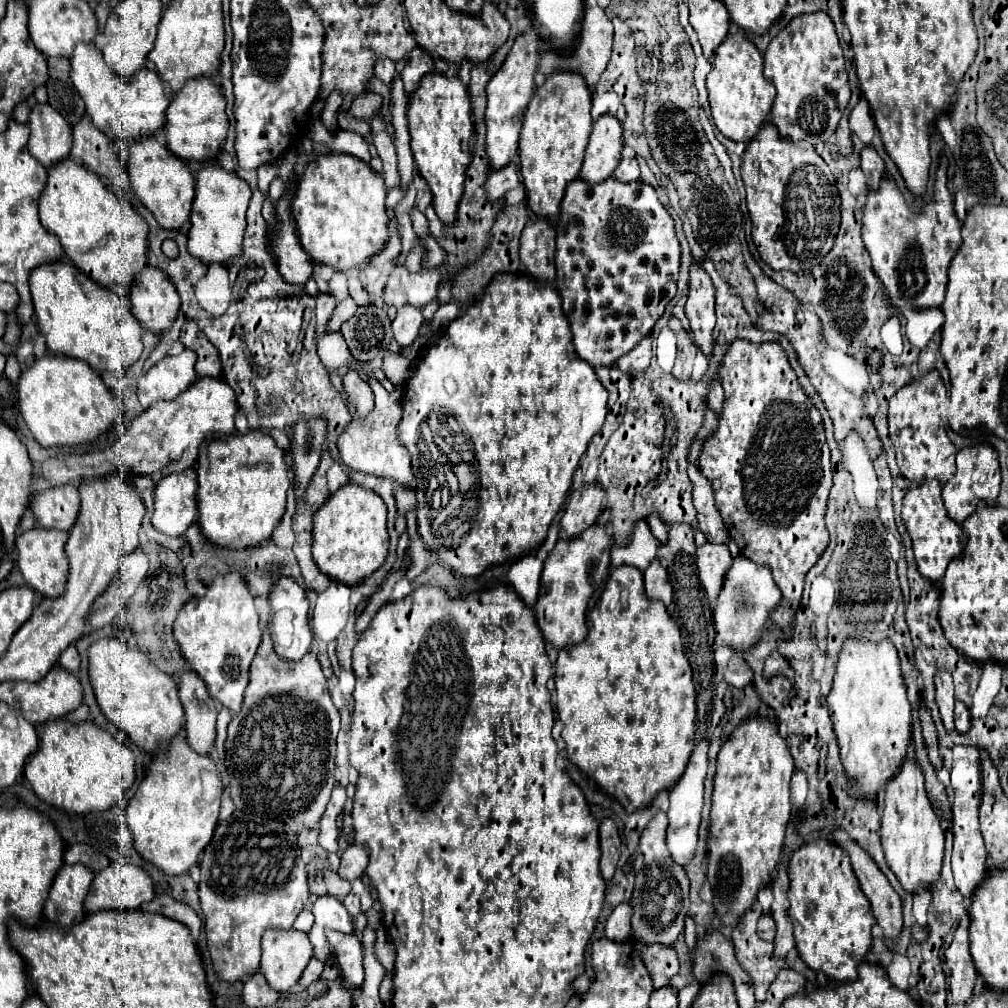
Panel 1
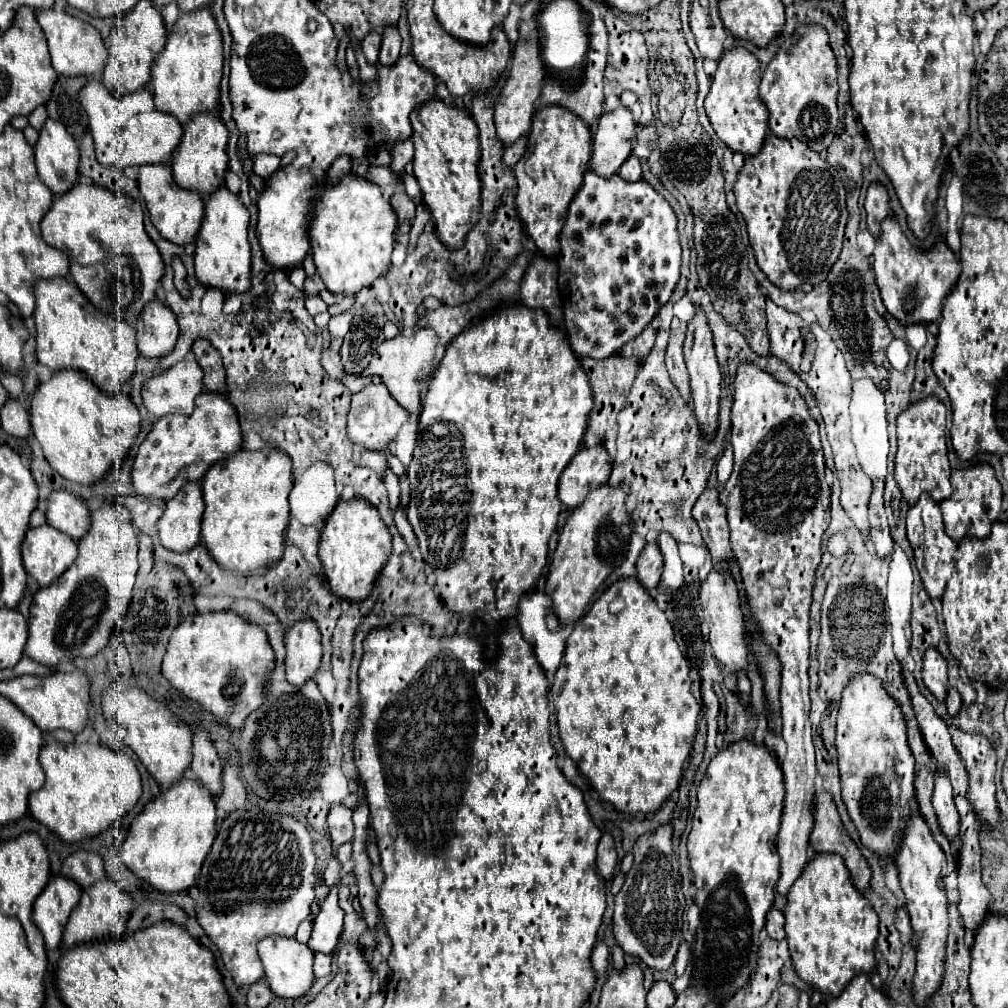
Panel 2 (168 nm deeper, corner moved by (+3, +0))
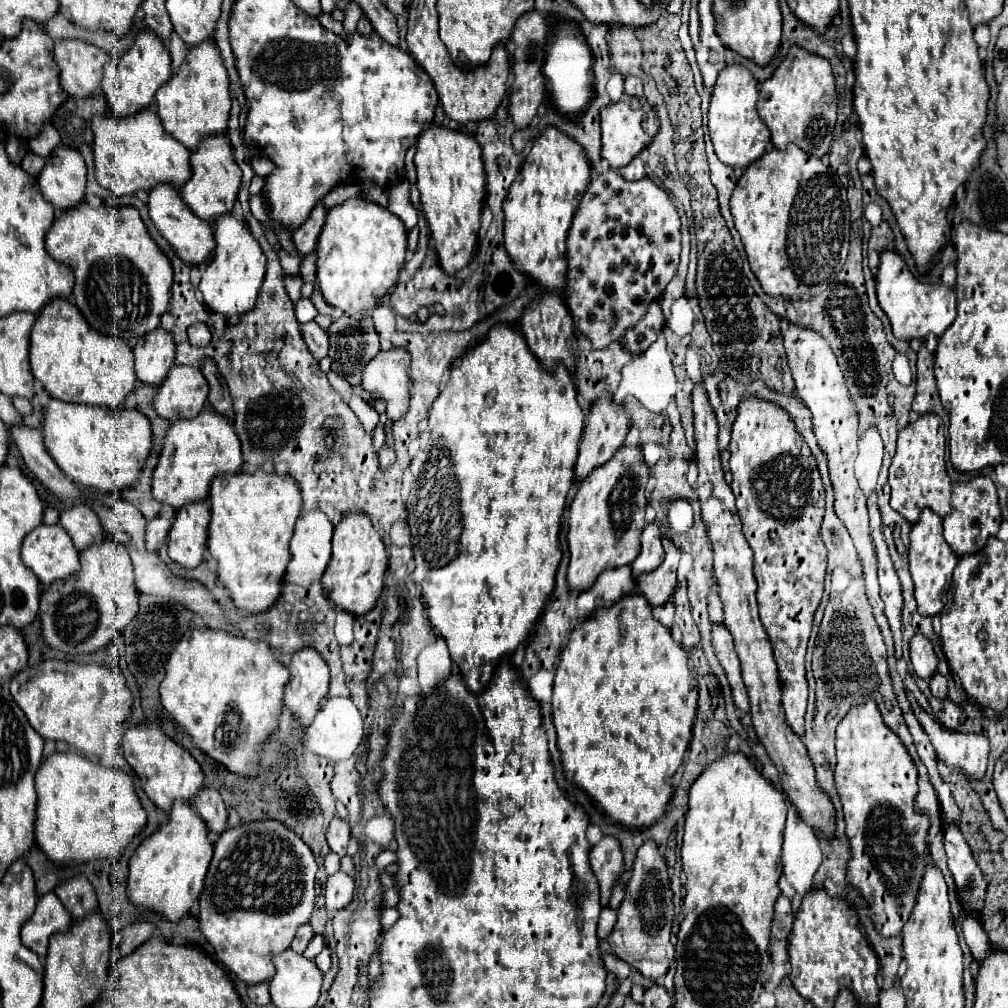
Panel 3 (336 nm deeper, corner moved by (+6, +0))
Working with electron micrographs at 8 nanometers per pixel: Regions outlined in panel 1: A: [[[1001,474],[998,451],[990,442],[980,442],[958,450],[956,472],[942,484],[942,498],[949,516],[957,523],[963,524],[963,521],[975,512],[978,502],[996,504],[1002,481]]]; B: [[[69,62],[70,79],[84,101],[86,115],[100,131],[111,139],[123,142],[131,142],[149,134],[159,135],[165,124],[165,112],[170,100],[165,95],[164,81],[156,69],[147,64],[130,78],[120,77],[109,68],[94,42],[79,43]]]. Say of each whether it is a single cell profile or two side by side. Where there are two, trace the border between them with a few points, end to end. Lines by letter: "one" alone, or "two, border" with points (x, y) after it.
A: one
B: one

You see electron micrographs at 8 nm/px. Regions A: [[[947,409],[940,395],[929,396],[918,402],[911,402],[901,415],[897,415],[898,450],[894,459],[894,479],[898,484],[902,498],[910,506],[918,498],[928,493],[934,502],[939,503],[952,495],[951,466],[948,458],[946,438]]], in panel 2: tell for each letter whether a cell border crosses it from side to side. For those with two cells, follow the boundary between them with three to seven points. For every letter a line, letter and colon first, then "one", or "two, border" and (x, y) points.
A: one

